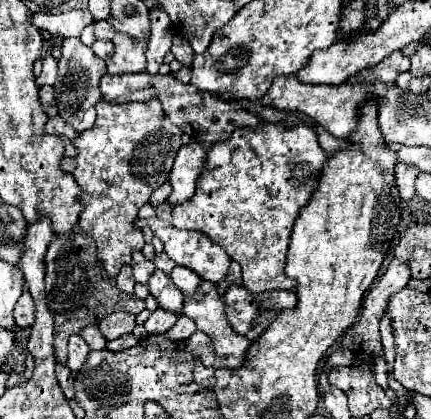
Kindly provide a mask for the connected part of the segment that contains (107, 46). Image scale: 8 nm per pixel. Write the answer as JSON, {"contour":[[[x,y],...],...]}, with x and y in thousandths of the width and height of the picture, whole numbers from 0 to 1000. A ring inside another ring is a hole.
{"contour":[[[220,95],[211,115],[239,143],[253,143],[262,134],[262,100],[258,95]]]}

